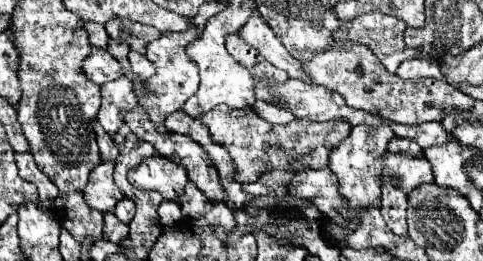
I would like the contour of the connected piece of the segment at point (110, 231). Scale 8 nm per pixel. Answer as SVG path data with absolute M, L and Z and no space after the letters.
M105 214L105 228L103 228L103 236L109 242L121 242L125 240L129 234L129 226L119 222L115 214Z

